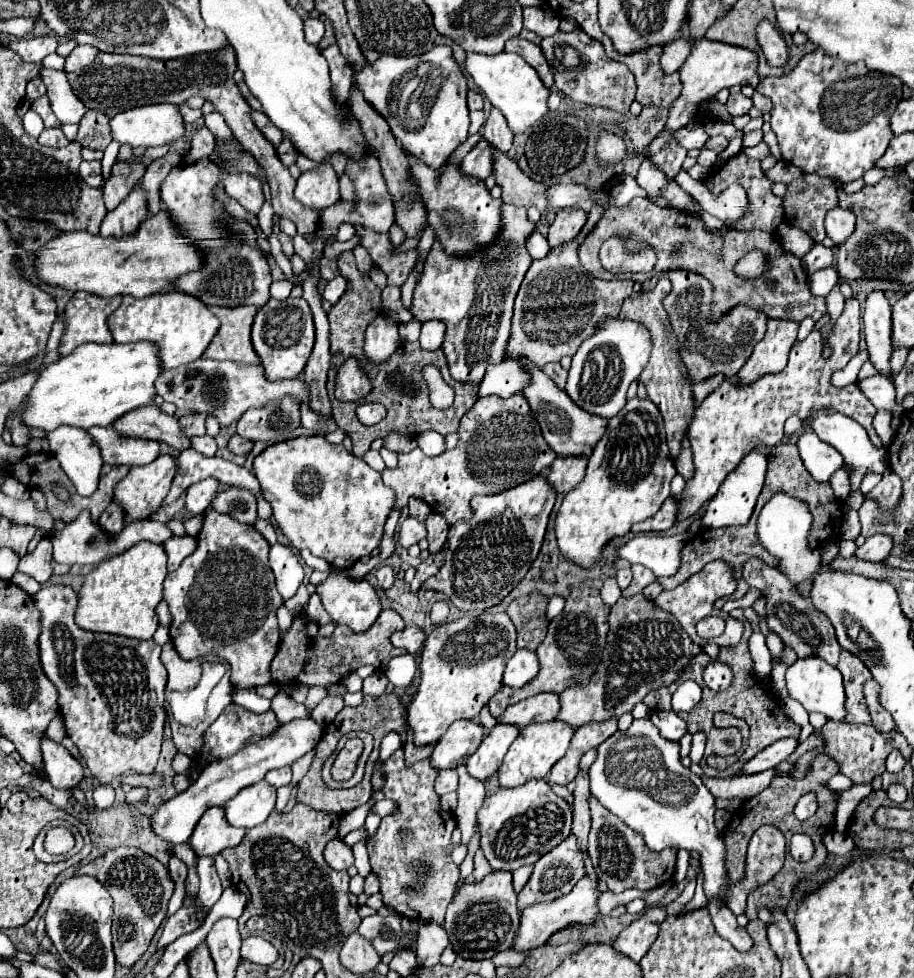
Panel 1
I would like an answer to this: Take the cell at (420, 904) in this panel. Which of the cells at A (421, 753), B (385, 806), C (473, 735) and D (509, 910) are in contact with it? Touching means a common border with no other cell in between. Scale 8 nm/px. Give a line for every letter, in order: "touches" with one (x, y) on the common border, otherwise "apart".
A: touches (412, 764)
B: touches (397, 807)
C: touches (432, 766)
D: touches (446, 909)

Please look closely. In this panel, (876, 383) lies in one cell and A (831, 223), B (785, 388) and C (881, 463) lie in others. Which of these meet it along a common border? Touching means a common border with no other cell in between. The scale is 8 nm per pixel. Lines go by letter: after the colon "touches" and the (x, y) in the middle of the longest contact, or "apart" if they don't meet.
A: apart
B: touches (865, 396)
C: apart

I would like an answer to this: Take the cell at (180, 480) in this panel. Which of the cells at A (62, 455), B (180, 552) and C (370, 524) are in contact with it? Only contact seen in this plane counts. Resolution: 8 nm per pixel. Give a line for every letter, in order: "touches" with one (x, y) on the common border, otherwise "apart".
A: apart
B: apart
C: touches (258, 481)

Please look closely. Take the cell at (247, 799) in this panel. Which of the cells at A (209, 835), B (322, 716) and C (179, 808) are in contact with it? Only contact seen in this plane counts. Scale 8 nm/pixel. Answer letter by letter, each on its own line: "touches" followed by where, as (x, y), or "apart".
A: touches (228, 822)
B: apart
C: touches (240, 790)

